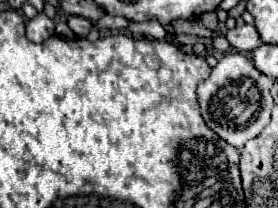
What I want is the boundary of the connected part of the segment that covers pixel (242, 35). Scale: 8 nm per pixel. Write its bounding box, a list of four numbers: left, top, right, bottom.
[225,24,261,52]

